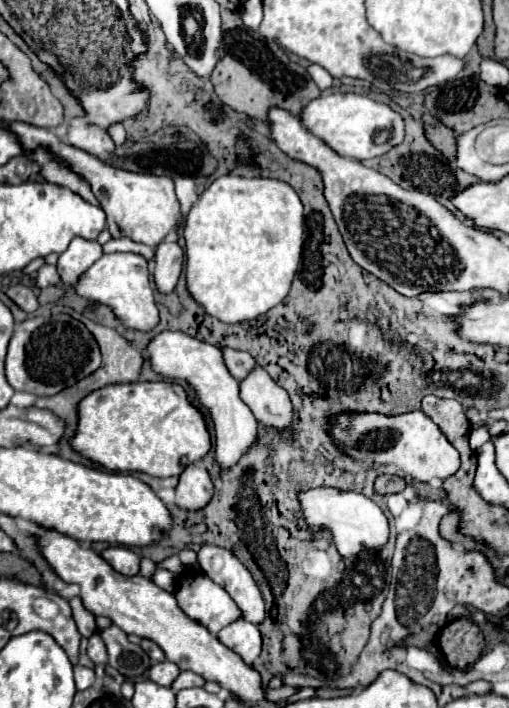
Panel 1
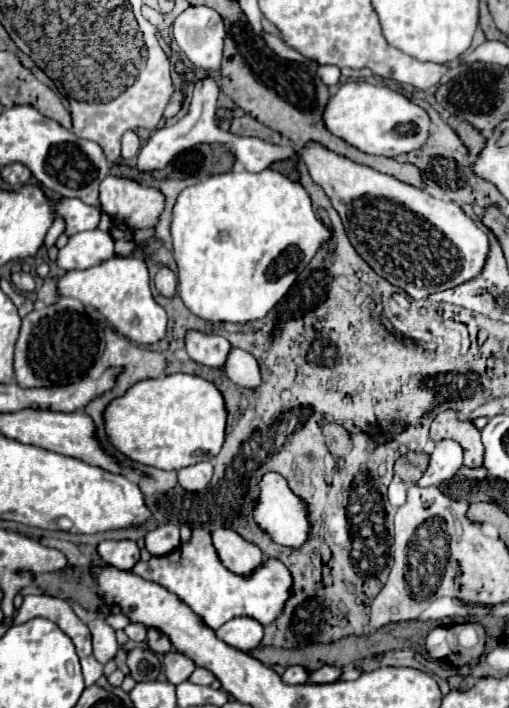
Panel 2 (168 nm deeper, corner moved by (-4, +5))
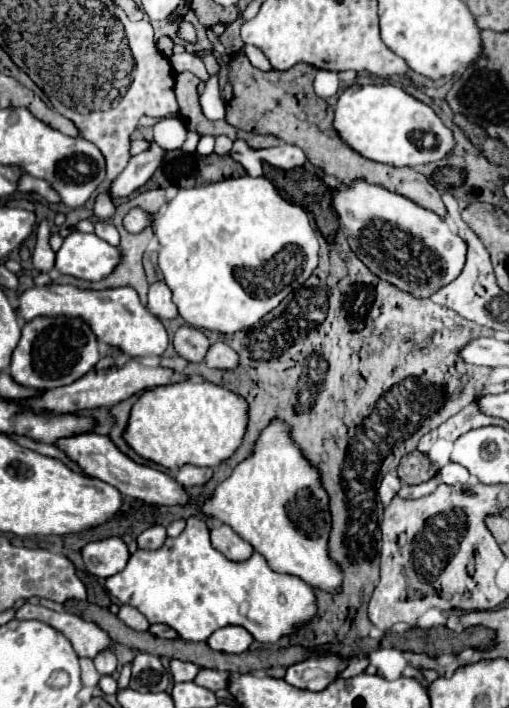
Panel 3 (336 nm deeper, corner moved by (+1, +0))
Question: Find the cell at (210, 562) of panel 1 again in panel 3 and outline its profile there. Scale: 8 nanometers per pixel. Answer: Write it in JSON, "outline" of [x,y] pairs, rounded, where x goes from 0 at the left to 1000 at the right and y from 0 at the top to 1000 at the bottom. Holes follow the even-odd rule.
{"outline":[[[448,742],[420,744],[413,753],[417,753],[420,775],[428,775],[452,792],[468,792],[468,795],[487,792],[491,784],[499,781],[495,770],[475,758],[468,758],[468,753],[460,753],[460,747]]]}

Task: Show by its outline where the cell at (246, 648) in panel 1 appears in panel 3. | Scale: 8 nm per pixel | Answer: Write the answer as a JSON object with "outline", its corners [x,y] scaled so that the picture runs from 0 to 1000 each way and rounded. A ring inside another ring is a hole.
{"outline":[[[448,883],[436,886],[428,891],[420,891],[409,903],[409,911],[424,919],[440,919],[440,922],[479,922],[491,911],[495,911],[499,900],[468,883]]]}

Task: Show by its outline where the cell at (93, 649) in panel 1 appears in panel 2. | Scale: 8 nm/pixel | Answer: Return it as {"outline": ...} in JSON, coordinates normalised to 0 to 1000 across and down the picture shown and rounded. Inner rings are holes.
{"outline":[[[191,870],[183,879],[175,879],[179,898],[183,898],[183,927],[198,935],[210,938],[214,932],[226,929],[234,910],[226,901],[226,890],[206,879],[202,870]]]}

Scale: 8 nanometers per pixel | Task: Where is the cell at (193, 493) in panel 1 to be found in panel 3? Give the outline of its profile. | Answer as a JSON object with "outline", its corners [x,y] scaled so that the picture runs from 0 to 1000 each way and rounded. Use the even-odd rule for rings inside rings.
{"outline":[[[365,657],[365,660],[358,660],[358,662],[346,668],[346,679],[350,679],[354,685],[361,685],[365,691],[369,691],[369,688],[393,688],[393,685],[401,685],[413,674],[417,674],[417,662],[413,662],[413,660],[377,660],[377,657]]]}

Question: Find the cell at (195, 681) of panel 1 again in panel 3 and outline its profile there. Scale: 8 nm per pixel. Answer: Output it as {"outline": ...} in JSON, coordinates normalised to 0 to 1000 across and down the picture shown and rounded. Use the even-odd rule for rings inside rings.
{"outline":[[[393,945],[381,965],[393,970],[405,970],[413,976],[428,976],[428,973],[444,970],[444,956],[448,953],[440,948],[428,948],[428,945]]]}

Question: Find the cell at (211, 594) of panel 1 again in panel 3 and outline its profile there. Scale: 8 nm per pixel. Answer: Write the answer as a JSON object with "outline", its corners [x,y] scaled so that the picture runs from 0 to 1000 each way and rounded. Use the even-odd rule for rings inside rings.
{"outline":[[[373,730],[365,747],[350,758],[330,758],[318,775],[283,778],[271,775],[255,784],[244,806],[208,818],[208,832],[236,852],[267,857],[295,880],[334,883],[365,905],[405,905],[424,888],[444,883],[472,883],[495,894],[511,908],[538,908],[558,897],[570,897],[582,886],[605,880],[617,866],[617,835],[589,815],[542,809],[511,781],[495,781],[487,792],[448,792],[432,778],[413,770],[413,753],[397,733]]]}

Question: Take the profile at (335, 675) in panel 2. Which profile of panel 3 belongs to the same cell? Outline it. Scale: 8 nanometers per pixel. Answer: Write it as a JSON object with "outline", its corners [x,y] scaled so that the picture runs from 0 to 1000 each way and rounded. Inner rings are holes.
{"outline":[[[719,928],[692,931],[692,934],[684,936],[684,942],[680,942],[676,948],[668,948],[668,953],[664,953],[664,956],[684,959],[684,956],[695,956],[695,953],[707,953],[707,951],[719,945],[719,939],[723,939],[723,931],[719,931]]]}

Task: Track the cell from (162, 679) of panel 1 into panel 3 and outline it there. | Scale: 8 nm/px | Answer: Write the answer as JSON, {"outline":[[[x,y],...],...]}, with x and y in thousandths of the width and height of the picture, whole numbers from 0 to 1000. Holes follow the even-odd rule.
{"outline":[[[334,934],[334,951],[338,951],[338,959],[342,965],[354,965],[354,962],[377,962],[389,951],[389,939],[381,936],[365,936],[365,934]]]}

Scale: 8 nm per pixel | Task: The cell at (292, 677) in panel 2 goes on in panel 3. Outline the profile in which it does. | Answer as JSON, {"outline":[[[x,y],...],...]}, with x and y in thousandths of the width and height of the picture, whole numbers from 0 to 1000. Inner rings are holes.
{"outline":[[[617,925],[601,934],[589,934],[582,939],[570,939],[562,945],[562,965],[605,973],[605,976],[629,976],[640,968],[648,968],[664,951],[684,939],[680,931],[668,931],[664,925]]]}

